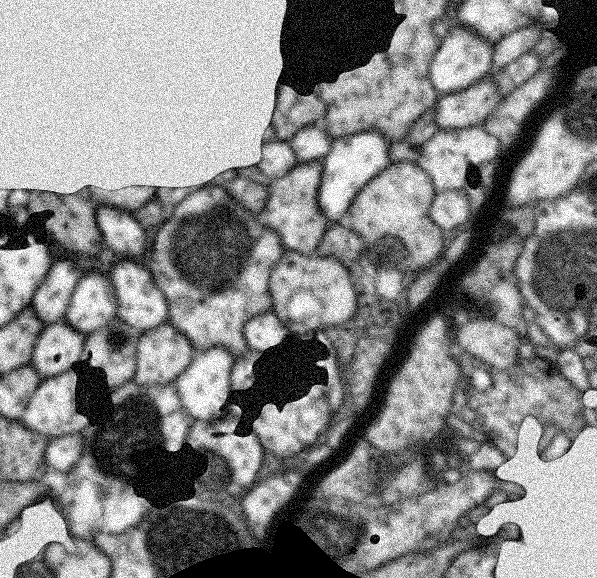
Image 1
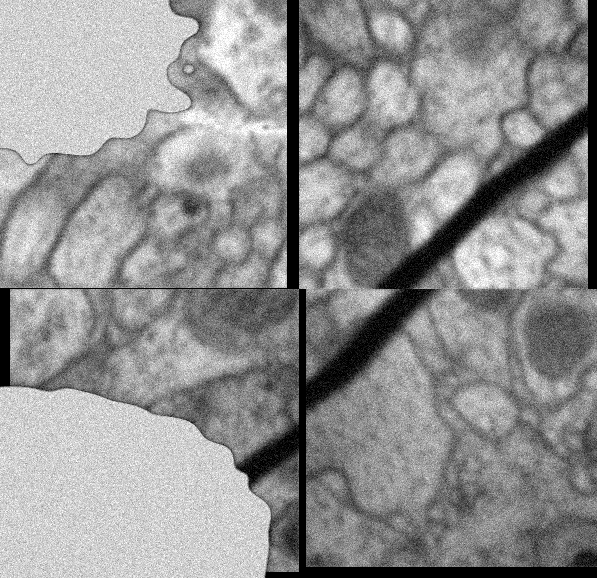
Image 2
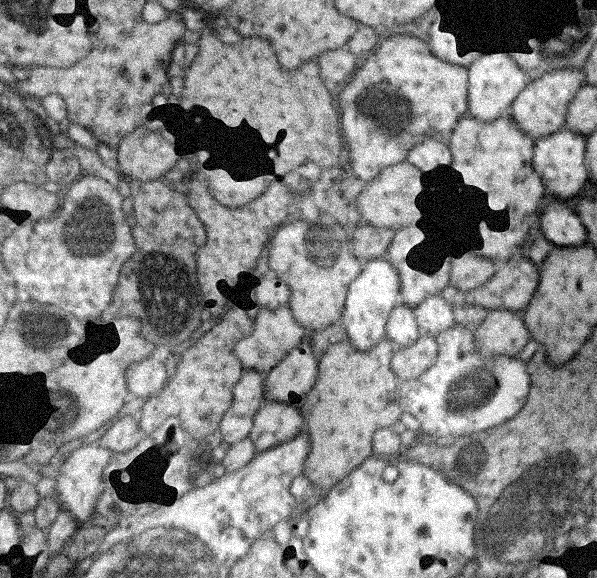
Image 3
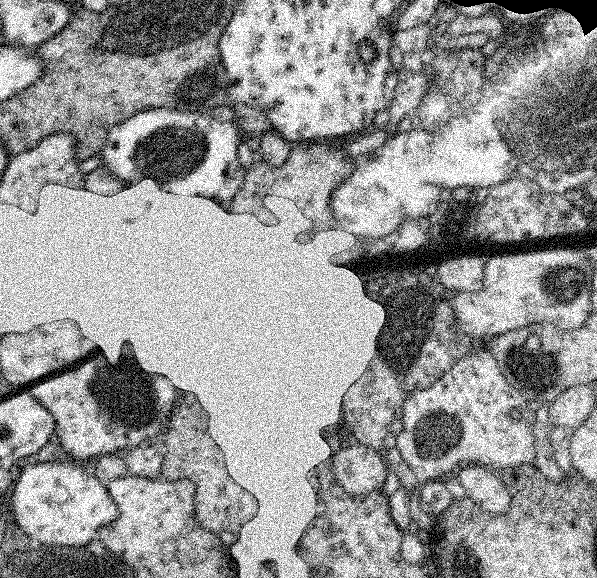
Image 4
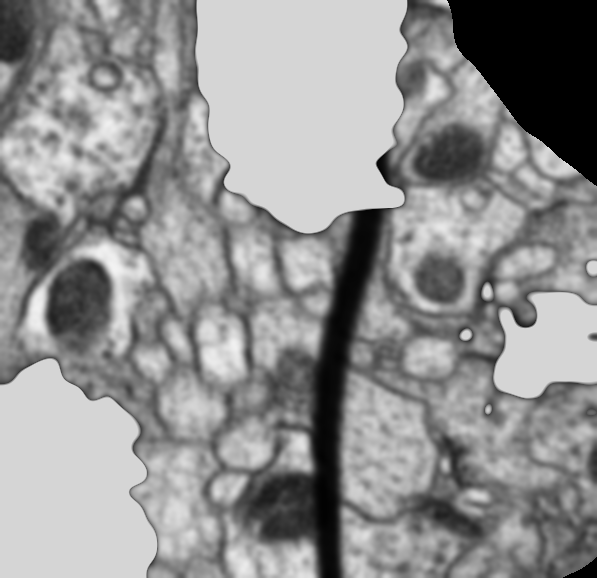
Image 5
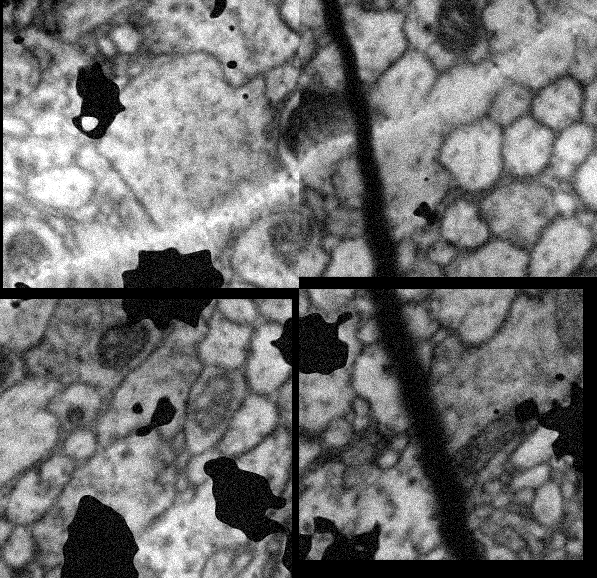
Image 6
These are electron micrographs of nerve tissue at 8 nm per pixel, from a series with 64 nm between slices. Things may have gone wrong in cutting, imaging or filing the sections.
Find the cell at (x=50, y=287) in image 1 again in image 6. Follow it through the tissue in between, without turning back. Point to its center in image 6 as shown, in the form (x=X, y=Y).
(x=573, y=143)

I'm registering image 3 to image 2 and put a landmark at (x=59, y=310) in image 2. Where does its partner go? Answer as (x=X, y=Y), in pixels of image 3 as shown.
(x=339, y=549)

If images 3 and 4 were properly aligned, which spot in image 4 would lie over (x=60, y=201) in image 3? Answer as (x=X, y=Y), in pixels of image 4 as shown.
(x=454, y=470)

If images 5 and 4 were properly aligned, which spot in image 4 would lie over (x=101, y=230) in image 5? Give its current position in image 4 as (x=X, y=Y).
(x=237, y=133)

